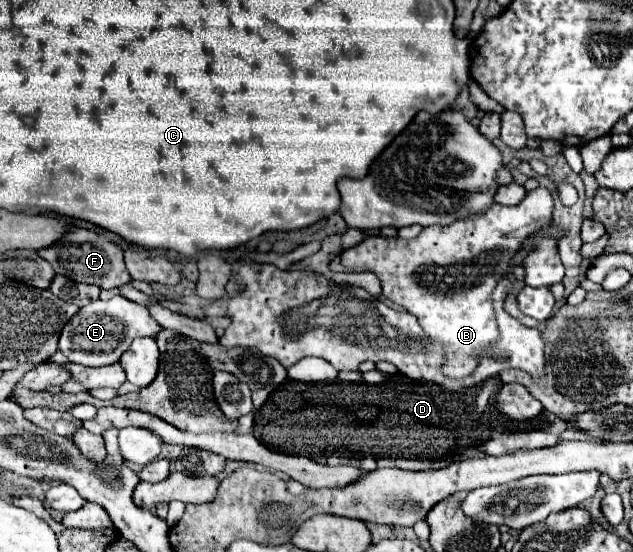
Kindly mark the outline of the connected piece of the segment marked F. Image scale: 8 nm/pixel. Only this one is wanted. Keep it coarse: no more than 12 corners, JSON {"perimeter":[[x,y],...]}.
{"perimeter":[[70,229],[38,253],[76,283],[132,281],[120,247]]}

